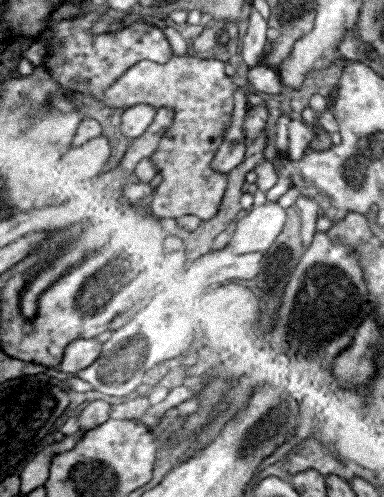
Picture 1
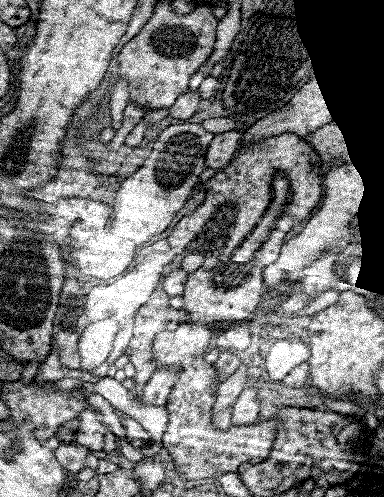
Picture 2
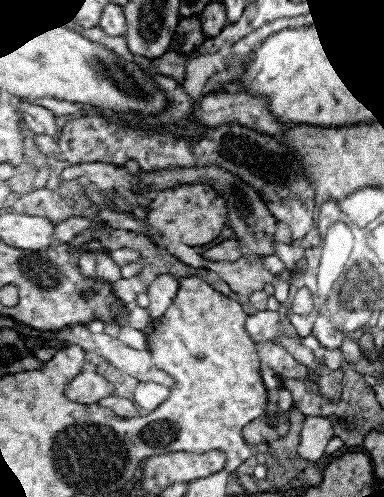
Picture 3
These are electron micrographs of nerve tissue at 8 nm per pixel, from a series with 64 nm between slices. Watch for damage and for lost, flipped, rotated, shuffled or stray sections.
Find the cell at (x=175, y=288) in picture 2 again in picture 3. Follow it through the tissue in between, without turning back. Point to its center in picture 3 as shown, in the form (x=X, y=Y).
(x=122, y=256)

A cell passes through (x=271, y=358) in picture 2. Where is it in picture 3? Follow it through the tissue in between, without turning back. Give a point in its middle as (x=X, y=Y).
(x=86, y=388)

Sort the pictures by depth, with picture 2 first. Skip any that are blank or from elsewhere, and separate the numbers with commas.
2, 1, 3

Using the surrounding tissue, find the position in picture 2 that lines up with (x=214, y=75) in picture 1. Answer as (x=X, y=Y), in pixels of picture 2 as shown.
(x=190, y=468)

